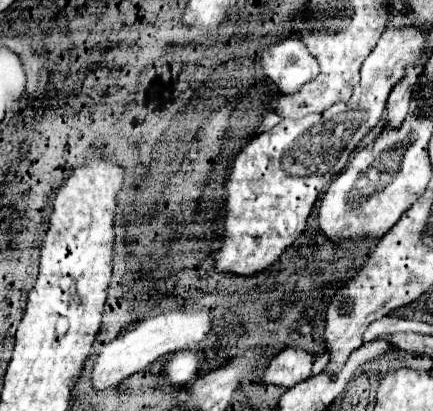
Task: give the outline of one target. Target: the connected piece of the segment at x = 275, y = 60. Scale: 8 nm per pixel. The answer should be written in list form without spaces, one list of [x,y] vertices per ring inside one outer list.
[[[288,38],[262,52],[264,72],[282,94],[298,92],[318,74],[318,62],[300,38]]]

